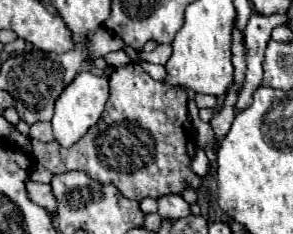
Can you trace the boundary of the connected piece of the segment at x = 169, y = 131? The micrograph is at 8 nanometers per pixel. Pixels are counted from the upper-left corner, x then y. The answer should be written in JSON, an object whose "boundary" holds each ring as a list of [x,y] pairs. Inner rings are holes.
{"boundary":[[[137,62],[113,68],[113,74],[109,76],[109,86],[111,96],[107,108],[103,112],[101,122],[93,126],[91,132],[87,132],[73,148],[67,150],[57,142],[43,144],[33,140],[33,158],[53,174],[81,170],[93,180],[99,180],[101,184],[117,186],[125,198],[137,202],[147,196],[159,198],[165,194],[181,194],[185,184],[199,188],[201,178],[191,170],[191,160],[197,146],[197,130],[191,126],[191,120],[187,116],[187,92],[179,86],[153,80]]]}

